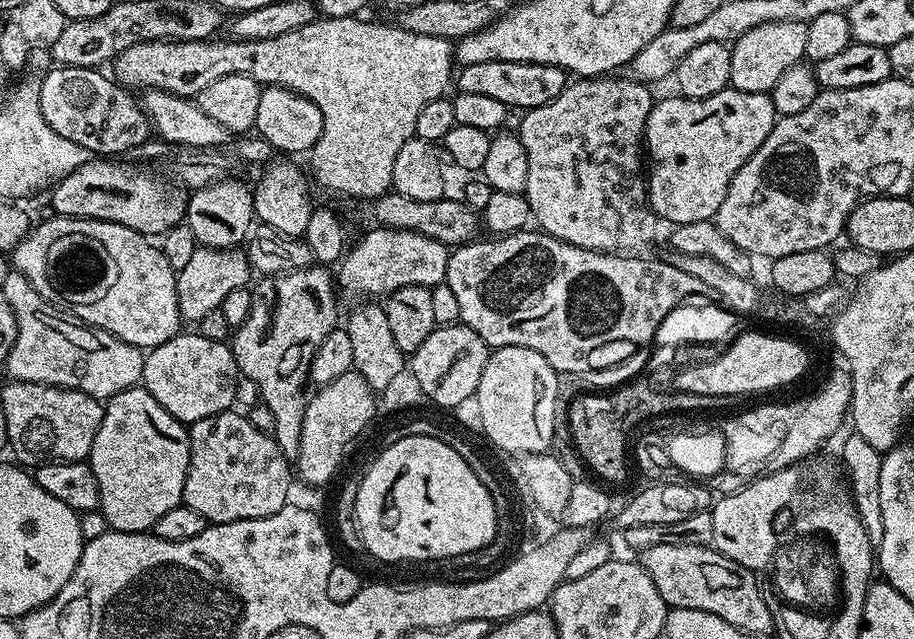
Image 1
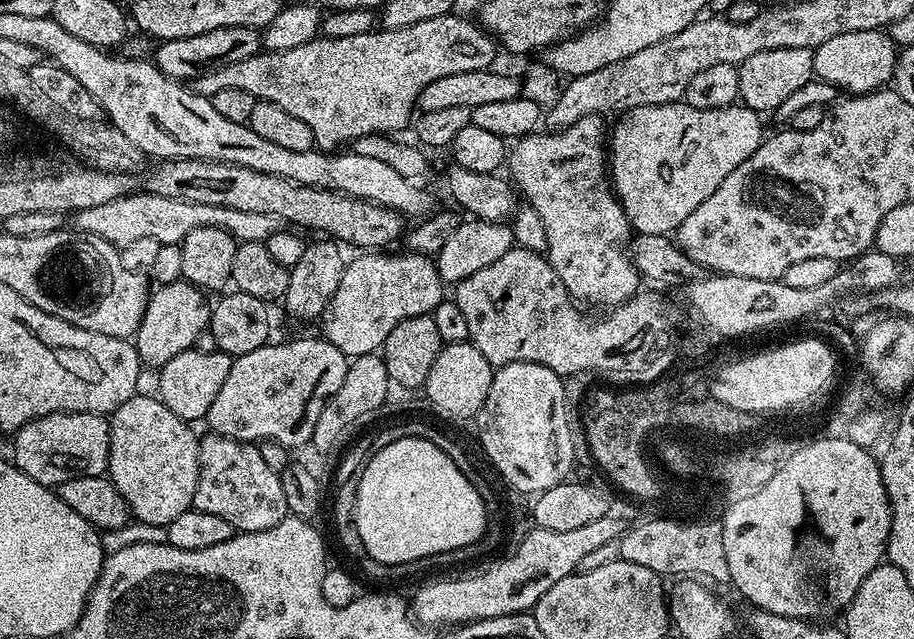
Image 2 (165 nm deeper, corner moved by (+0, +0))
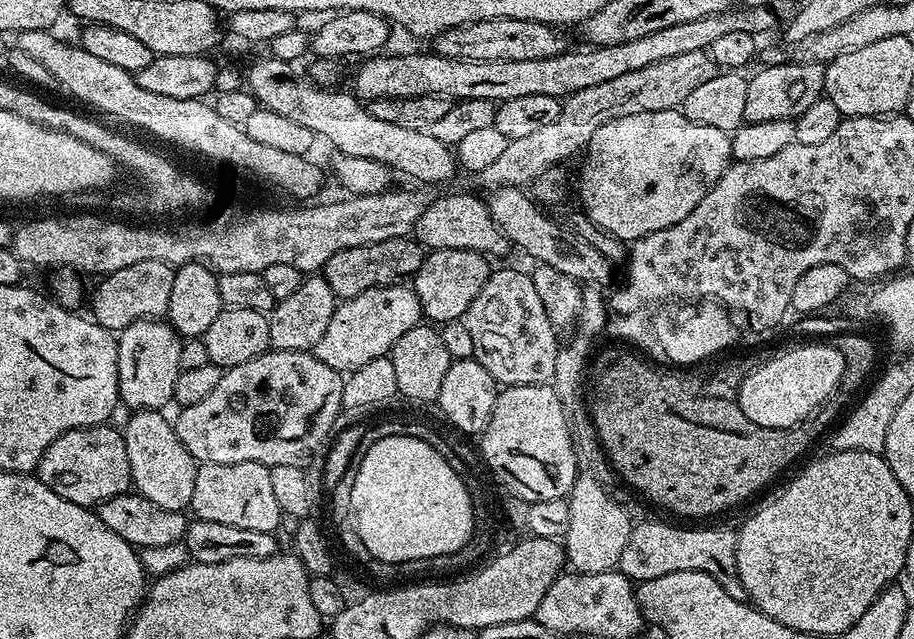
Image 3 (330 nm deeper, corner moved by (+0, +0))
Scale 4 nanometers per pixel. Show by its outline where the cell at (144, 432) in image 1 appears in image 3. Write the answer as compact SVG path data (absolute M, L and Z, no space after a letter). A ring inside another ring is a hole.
M142 408L129 415L132 417L122 424L126 458L130 458L130 474L135 491L166 510L184 512L192 503L198 462L190 450L182 446L182 438L176 432L175 423L171 419L167 420L164 414L155 408Z

